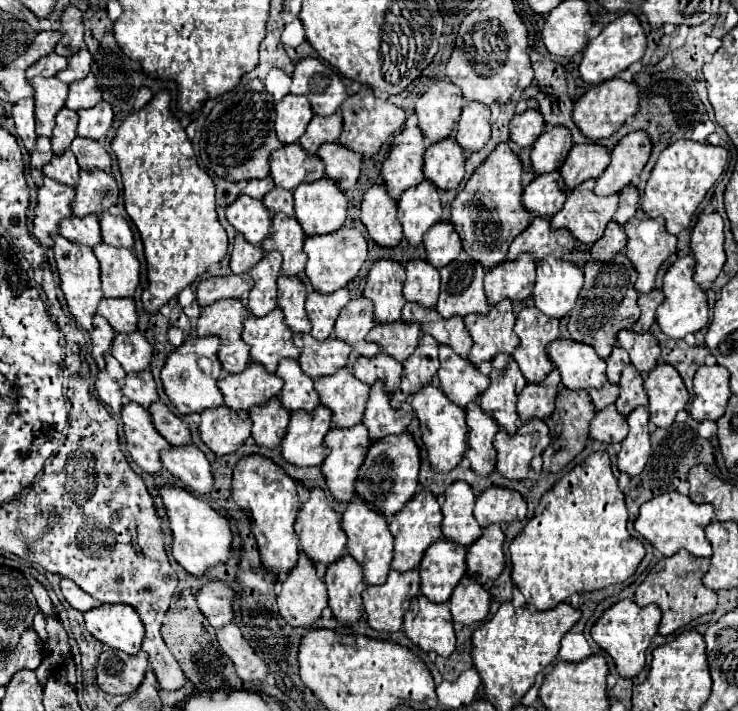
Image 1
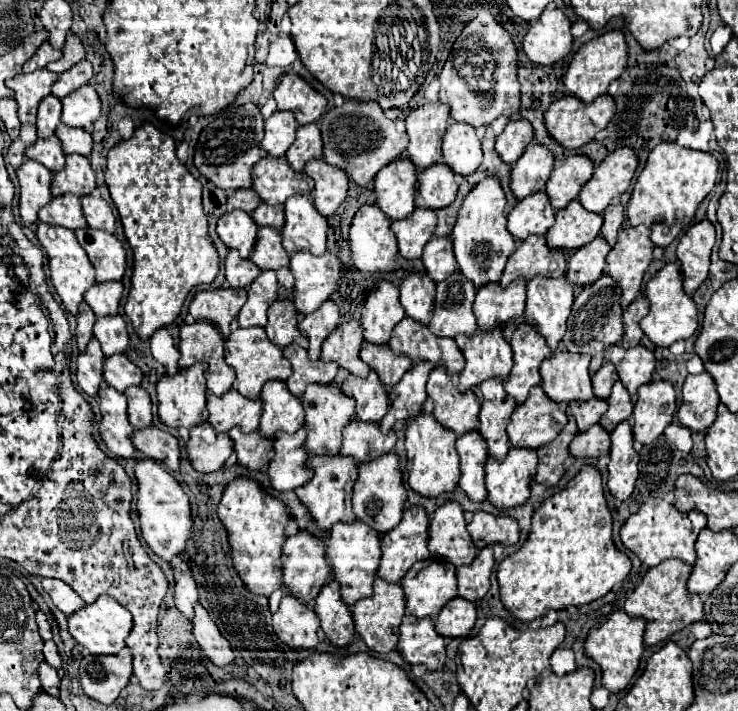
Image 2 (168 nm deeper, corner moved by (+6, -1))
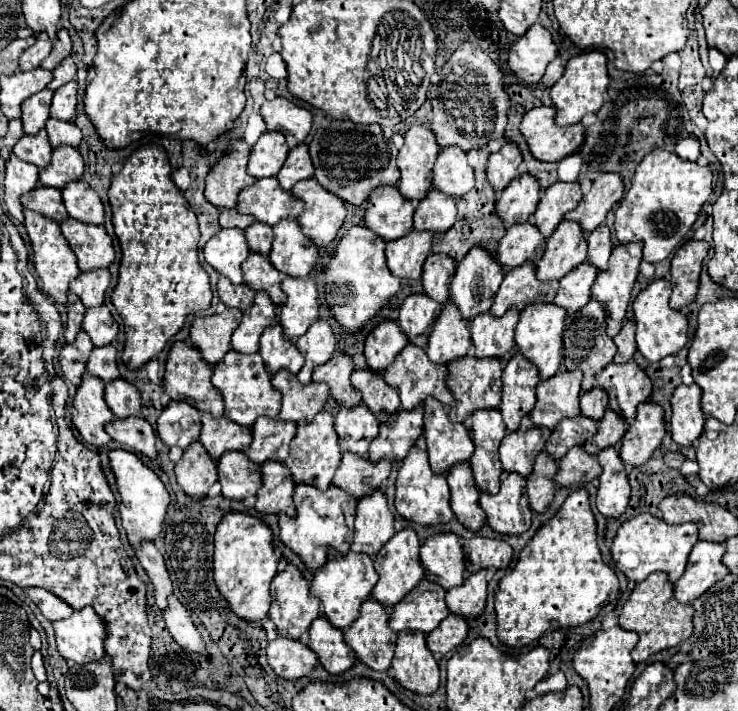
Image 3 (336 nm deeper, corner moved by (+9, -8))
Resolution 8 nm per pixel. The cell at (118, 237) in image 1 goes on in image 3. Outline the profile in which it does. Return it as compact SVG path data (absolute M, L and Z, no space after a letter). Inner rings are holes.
M85 180L67 182L67 186L63 186L63 190L61 190L61 198L63 198L67 214L71 218L75 218L79 222L103 224L103 220L105 220L103 202Z

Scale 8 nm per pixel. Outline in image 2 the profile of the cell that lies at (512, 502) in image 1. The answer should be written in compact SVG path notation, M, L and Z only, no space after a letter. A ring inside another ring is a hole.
M476 511L472 515L472 521L468 523L468 531L478 549L492 543L514 545L520 535L520 527L516 519L510 519L506 515L486 513L486 511Z

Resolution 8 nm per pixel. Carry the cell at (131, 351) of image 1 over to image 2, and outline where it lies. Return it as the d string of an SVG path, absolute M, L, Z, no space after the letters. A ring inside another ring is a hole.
M100 317L94 325L94 337L100 341L104 357L126 353L126 349L130 347L130 337L126 331L126 323L124 319L118 317Z

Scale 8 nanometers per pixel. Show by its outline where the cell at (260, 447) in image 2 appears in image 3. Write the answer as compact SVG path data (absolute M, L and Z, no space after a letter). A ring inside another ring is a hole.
M245 452L223 454L217 464L221 496L227 500L245 500L255 496L261 486L261 468L253 464Z

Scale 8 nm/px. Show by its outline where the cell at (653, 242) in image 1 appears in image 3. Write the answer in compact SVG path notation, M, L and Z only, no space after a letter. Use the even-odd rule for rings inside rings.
M621 244L613 248L609 258L609 270L599 272L591 290L591 298L597 300L607 312L607 336L615 336L627 314L627 304L641 264L639 244Z

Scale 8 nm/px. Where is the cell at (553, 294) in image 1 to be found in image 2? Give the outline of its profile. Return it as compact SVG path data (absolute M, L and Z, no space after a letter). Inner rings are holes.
M536 275L528 281L526 321L546 337L552 349L556 349L556 345L564 337L572 303L574 287L566 283L566 277L546 279L546 275Z

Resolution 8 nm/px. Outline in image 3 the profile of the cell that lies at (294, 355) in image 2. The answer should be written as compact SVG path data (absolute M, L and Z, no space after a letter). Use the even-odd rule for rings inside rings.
M279 370L273 376L273 386L275 390L281 392L281 412L279 418L281 420L289 420L289 422L311 422L311 418L315 418L315 414L325 406L327 398L329 398L329 386L327 384L299 384L299 380L287 372L287 370Z

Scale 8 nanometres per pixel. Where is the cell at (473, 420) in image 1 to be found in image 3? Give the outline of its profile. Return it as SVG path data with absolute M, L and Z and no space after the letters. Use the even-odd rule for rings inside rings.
M457 464L447 474L449 490L451 490L451 510L457 520L469 528L479 530L485 524L485 514L479 508L479 490L475 486L469 464Z

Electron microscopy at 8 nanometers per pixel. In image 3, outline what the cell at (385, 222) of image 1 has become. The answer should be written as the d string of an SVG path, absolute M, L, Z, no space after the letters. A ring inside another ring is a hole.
M351 226L325 266L325 302L345 334L359 334L365 324L399 292L399 278L385 266L385 242L365 226Z

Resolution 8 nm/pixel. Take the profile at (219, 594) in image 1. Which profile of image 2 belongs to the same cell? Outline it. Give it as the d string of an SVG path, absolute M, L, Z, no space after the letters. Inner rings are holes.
M174 557L170 565L174 567L174 577L176 577L174 603L188 619L194 619L194 607L200 601L200 595L198 595L196 581L192 577L192 571L180 557Z

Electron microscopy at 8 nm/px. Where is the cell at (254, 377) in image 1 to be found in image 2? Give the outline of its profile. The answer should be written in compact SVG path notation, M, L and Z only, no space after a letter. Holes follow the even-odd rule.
M230 389L226 395L208 395L208 423L218 433L228 433L238 425L244 433L258 429L262 417L262 399L242 399L238 391Z

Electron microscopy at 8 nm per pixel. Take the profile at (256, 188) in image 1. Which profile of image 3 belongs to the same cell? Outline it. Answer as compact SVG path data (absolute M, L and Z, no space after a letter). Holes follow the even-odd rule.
M221 210L221 216L219 216L219 226L221 228L241 228L241 230L245 230L253 222L255 222L253 216L239 214L237 210Z

